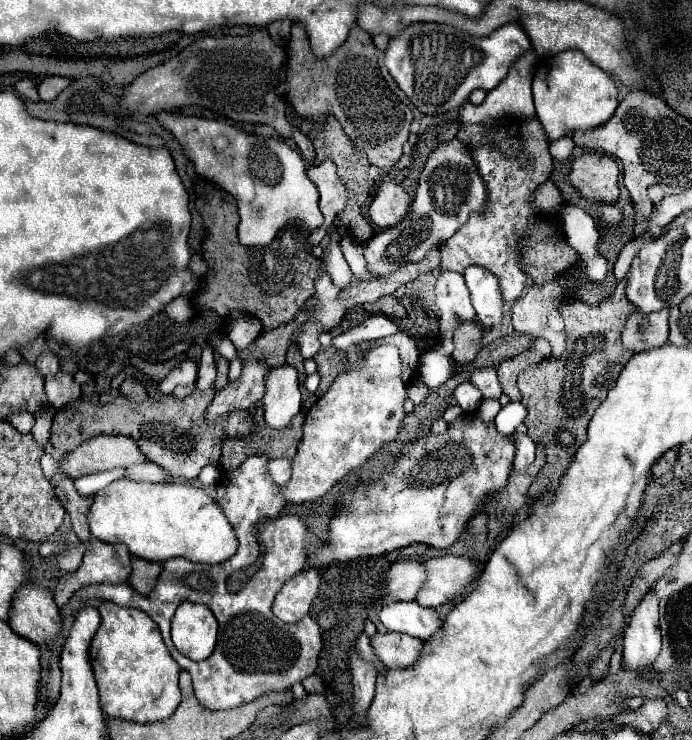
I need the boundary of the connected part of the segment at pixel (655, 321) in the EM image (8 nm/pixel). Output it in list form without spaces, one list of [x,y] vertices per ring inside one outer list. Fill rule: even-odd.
[[[667,308],[651,314],[635,310],[627,318],[621,334],[623,346],[631,352],[643,352],[667,344],[667,334],[669,334],[667,318],[669,318]]]

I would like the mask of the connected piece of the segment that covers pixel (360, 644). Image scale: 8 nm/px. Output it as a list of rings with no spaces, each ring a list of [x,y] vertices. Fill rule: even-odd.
[[[363,632],[363,634],[359,636],[359,640],[357,640],[357,650],[359,650],[359,654],[363,656],[363,660],[371,662],[371,664],[377,668],[377,672],[379,672],[379,674],[385,670],[383,662],[373,654],[373,646],[371,646],[371,642],[369,642],[369,638],[367,638],[367,634],[365,634],[365,632]]]

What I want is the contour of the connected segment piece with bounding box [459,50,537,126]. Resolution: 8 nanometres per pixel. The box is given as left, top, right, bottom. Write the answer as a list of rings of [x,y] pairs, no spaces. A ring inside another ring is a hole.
[[[533,50],[525,52],[521,58],[515,60],[515,64],[509,68],[507,76],[497,84],[497,88],[493,88],[485,102],[481,105],[473,105],[469,101],[461,110],[461,122],[467,124],[493,124],[499,122],[503,116],[513,116],[513,118],[535,118],[535,108],[533,108],[533,98],[531,98],[531,82],[533,82],[533,74],[535,74],[535,64],[537,64],[537,54]]]

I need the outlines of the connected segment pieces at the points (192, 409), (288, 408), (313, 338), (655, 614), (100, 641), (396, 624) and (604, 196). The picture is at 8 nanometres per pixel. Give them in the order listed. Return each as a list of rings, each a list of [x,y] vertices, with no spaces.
[[[211,386],[209,390],[193,390],[187,398],[177,400],[173,396],[157,394],[155,398],[147,398],[145,402],[133,402],[127,396],[119,396],[113,402],[101,406],[93,404],[89,398],[79,398],[57,410],[51,426],[51,444],[57,452],[71,452],[75,446],[83,444],[91,436],[97,434],[123,434],[137,442],[141,454],[169,472],[173,478],[195,480],[199,472],[207,464],[219,464],[221,460],[221,444],[223,438],[241,438],[255,430],[255,420],[249,410],[231,412],[227,418],[215,420],[215,424],[205,422],[205,412],[215,398],[217,390]]]
[[[293,366],[271,368],[265,382],[265,422],[271,428],[283,430],[291,424],[293,416],[301,410],[301,390],[297,370]]]
[[[327,274],[315,280],[315,294],[311,300],[315,300],[315,304],[309,308],[311,318],[301,326],[299,332],[299,348],[305,360],[319,352],[319,334],[335,328],[347,314],[341,288],[337,288]]]
[[[649,590],[625,626],[623,642],[623,664],[629,670],[647,672],[655,656],[661,650],[661,632],[659,632],[659,600],[655,590]]]
[[[111,602],[99,606],[101,624],[93,636],[89,656],[97,678],[101,710],[109,718],[151,724],[167,720],[181,702],[177,686],[181,668],[161,640],[157,624],[141,610],[127,610]]]
[[[395,602],[379,612],[383,626],[391,632],[403,632],[429,642],[441,628],[443,620],[435,610],[423,608],[417,602]]]
[[[587,152],[571,162],[571,182],[597,204],[615,204],[619,198],[619,168],[611,156]]]

